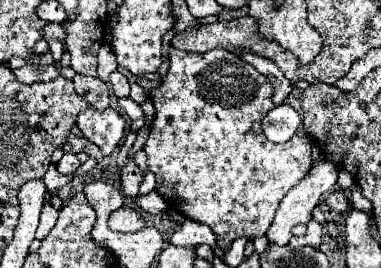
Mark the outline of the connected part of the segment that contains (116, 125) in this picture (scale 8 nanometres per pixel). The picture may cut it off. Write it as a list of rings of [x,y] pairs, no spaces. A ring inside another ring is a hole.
[[[91,107],[81,113],[81,117],[77,117],[77,125],[83,137],[95,143],[103,151],[103,155],[111,155],[125,133],[125,119],[113,109],[97,111],[95,107]]]

